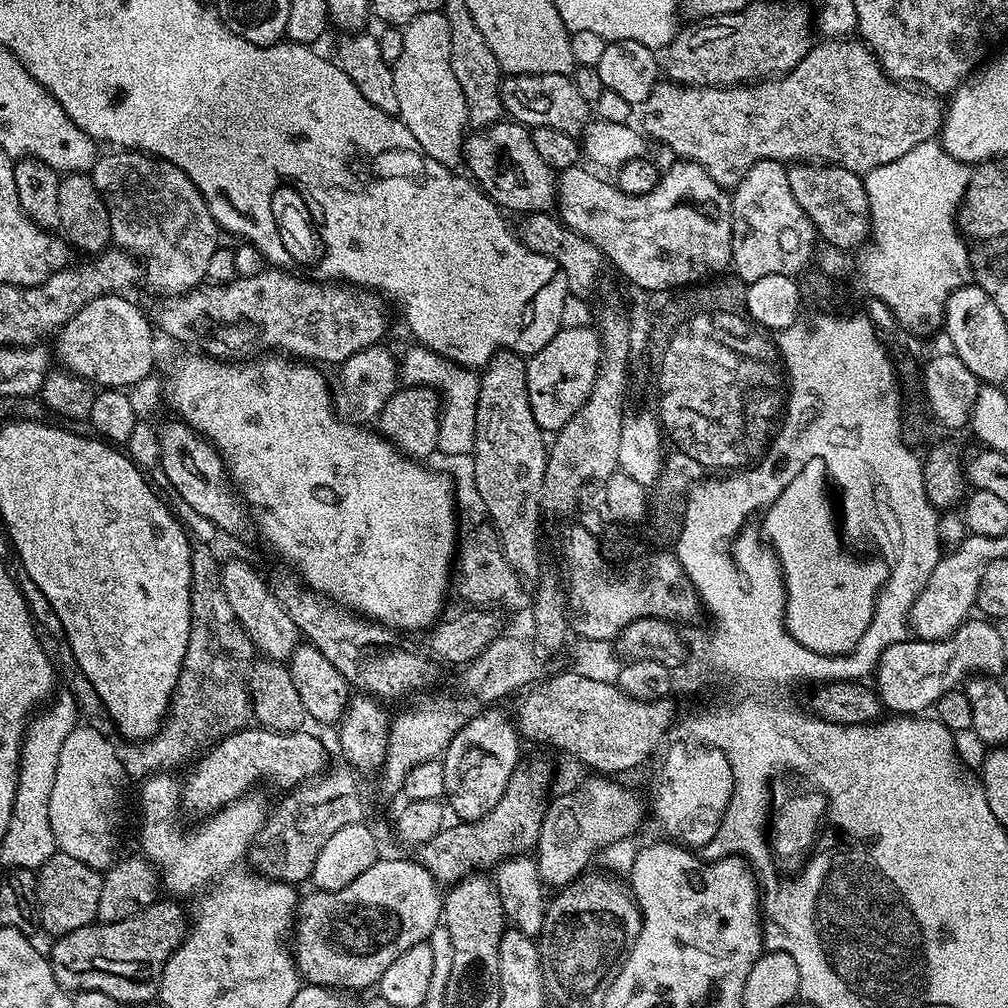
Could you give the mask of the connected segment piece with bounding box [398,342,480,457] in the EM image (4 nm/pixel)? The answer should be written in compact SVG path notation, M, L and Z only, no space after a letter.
M415 342L398 356L398 376L405 385L422 384L425 388L435 388L442 397L440 409L440 429L438 449L448 456L466 457L475 446L476 407L479 400L480 377L475 371L461 368L459 364L446 359L442 354Z

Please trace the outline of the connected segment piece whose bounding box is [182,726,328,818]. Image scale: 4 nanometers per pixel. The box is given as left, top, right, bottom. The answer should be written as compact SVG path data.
M249 726L223 737L217 748L211 747L182 784L182 808L194 812L198 818L207 818L235 800L241 800L253 791L255 784L265 780L276 788L291 790L319 777L325 771L328 752L324 744L309 730L299 732L272 732L268 728Z

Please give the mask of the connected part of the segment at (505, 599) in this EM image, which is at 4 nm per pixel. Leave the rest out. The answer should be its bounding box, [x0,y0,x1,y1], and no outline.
[454,522,530,609]

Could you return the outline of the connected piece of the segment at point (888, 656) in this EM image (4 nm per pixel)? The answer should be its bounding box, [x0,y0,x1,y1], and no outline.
[874,618,1004,712]

